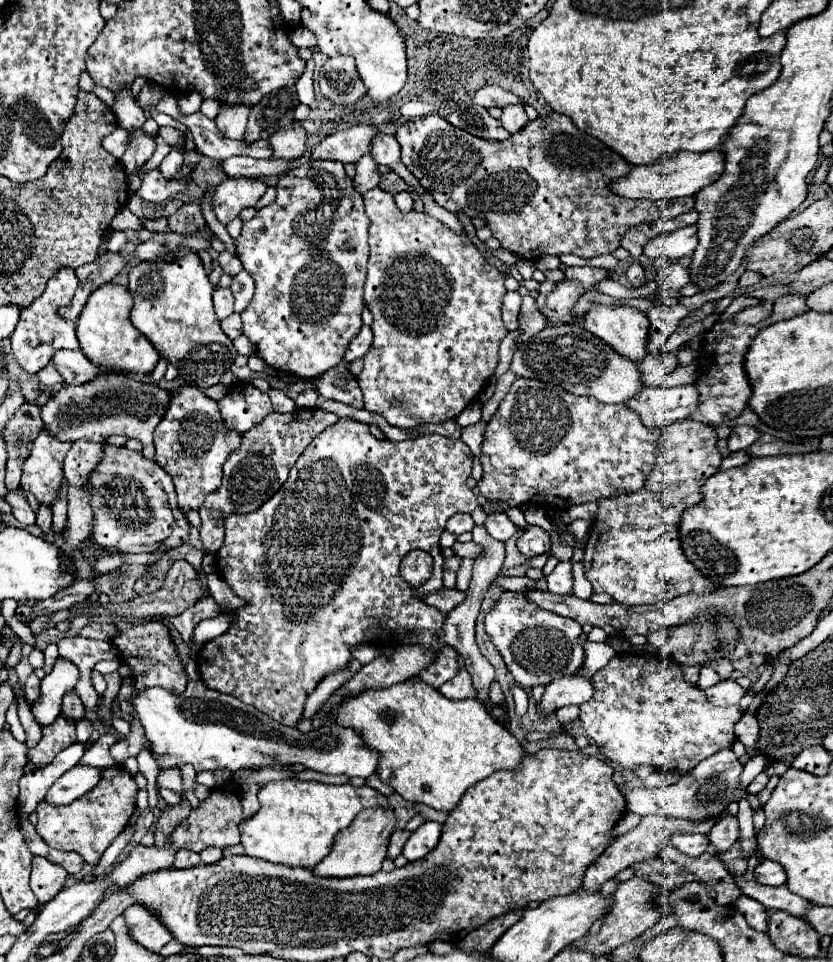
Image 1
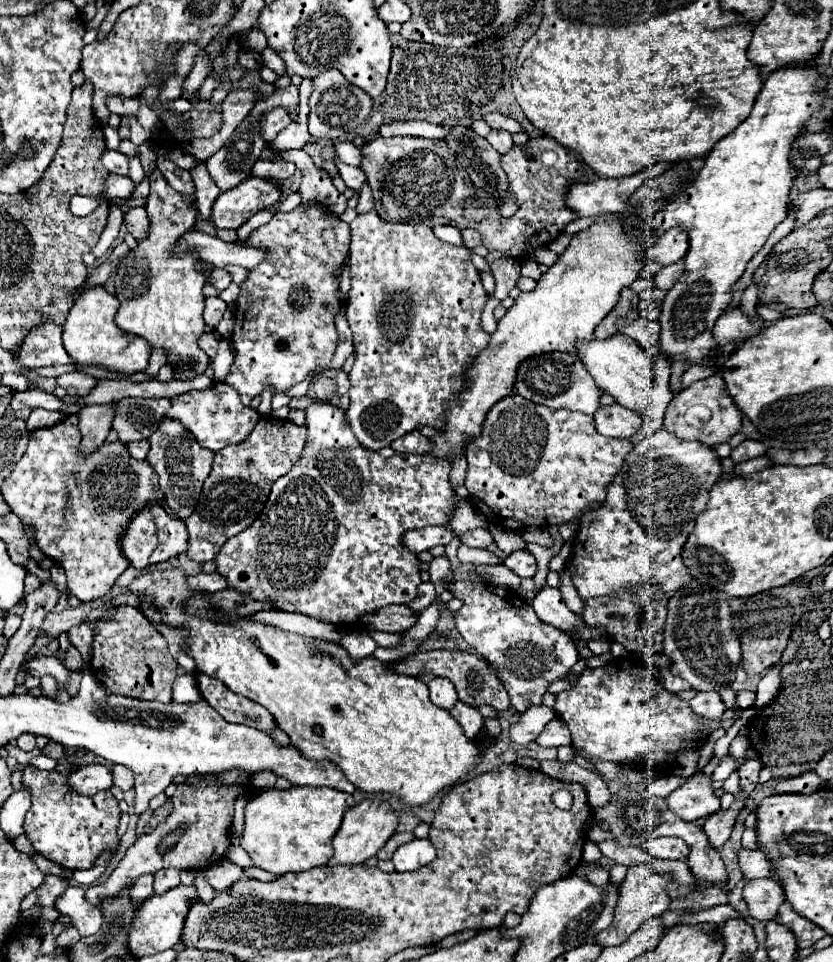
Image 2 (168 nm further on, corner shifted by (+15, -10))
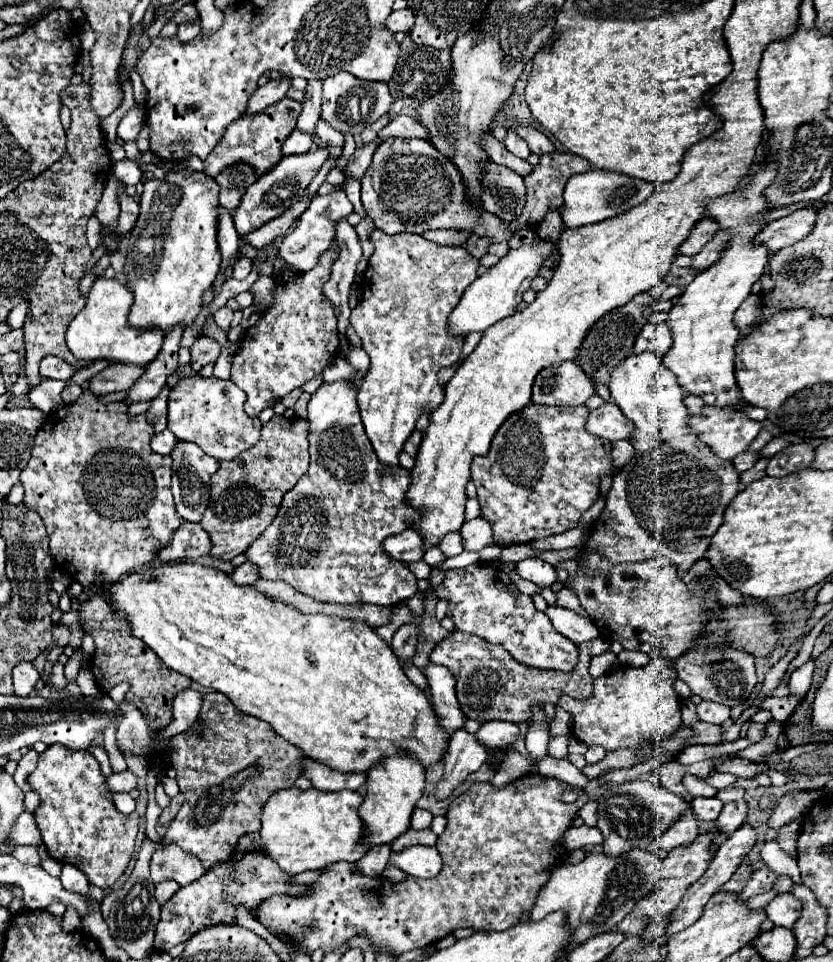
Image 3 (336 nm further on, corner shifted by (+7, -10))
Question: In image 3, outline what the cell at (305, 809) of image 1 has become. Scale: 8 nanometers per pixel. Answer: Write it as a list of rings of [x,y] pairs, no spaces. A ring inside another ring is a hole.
[[[298,787],[278,791],[264,805],[260,849],[266,851],[280,865],[280,869],[290,875],[324,869],[338,861],[356,863],[368,851],[368,845],[362,843],[364,825],[358,815],[360,803],[360,793],[350,789],[338,793],[318,789],[302,791]]]

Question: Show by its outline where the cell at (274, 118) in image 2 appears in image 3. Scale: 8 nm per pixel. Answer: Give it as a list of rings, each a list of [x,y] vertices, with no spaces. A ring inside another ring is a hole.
[[[284,97],[278,103],[270,105],[268,109],[264,109],[256,115],[244,113],[240,119],[236,119],[232,125],[226,127],[226,133],[222,135],[220,143],[206,157],[206,161],[204,161],[206,175],[216,177],[220,171],[224,171],[226,167],[230,167],[234,163],[248,163],[256,171],[256,177],[266,175],[282,159],[282,145],[288,139],[288,135],[294,131],[300,111],[302,111],[300,101]]]

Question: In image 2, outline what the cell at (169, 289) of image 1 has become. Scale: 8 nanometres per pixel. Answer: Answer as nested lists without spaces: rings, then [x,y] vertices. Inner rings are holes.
[[[154,171],[150,177],[146,211],[152,221],[150,237],[140,241],[136,249],[128,251],[128,257],[116,271],[116,297],[120,301],[116,325],[126,333],[146,339],[152,347],[166,349],[166,361],[174,371],[174,379],[190,381],[196,375],[202,375],[210,363],[210,357],[204,355],[198,345],[198,339],[206,329],[202,319],[202,287],[206,277],[202,271],[196,271],[198,259],[194,253],[172,255],[170,249],[182,233],[192,229],[196,221],[194,201],[188,195],[176,193],[162,173]]]

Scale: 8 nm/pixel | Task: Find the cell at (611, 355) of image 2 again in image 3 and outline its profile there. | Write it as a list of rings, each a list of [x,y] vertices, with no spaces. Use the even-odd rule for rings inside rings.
[[[652,353],[630,355],[620,363],[608,383],[612,399],[622,409],[622,413],[634,423],[634,431],[628,441],[634,445],[632,461],[618,473],[614,473],[612,489],[606,497],[606,507],[602,515],[592,523],[590,537],[584,551],[598,551],[612,563],[644,561],[650,557],[668,557],[678,569],[690,569],[700,555],[708,551],[712,535],[722,525],[722,517],[730,501],[740,491],[740,475],[732,461],[716,457],[706,443],[700,443],[698,435],[688,427],[688,409],[684,405],[686,393],[678,385],[672,371],[662,363],[662,357]]]

